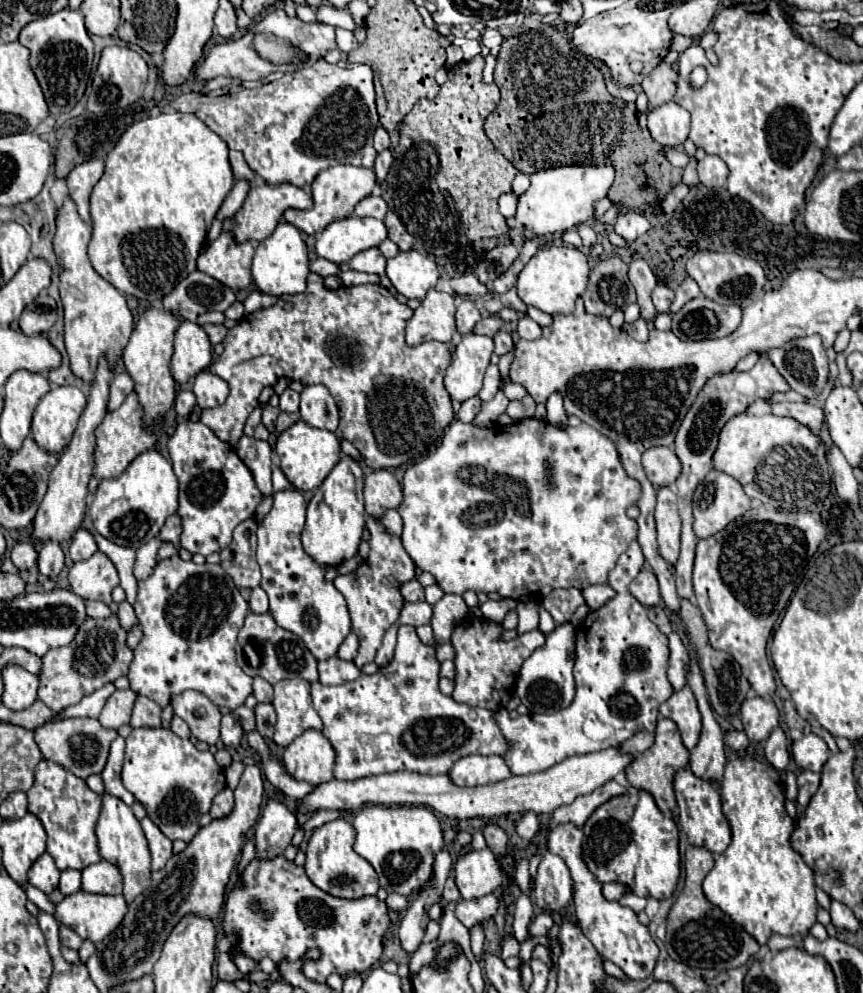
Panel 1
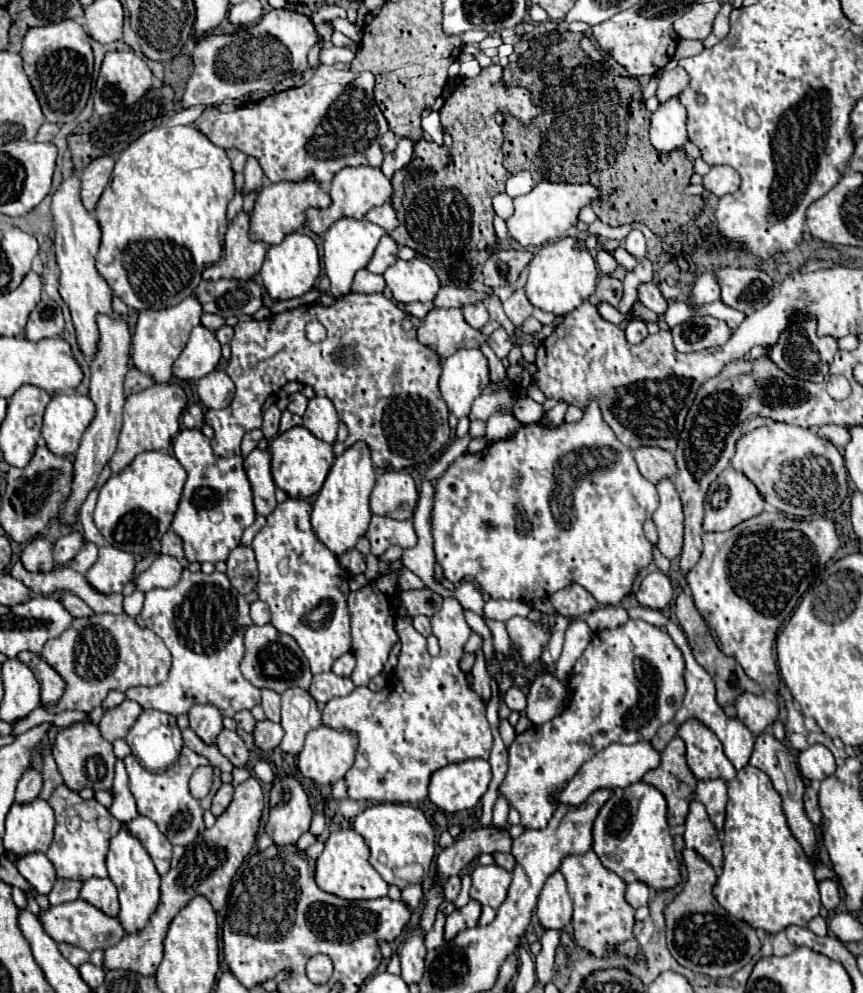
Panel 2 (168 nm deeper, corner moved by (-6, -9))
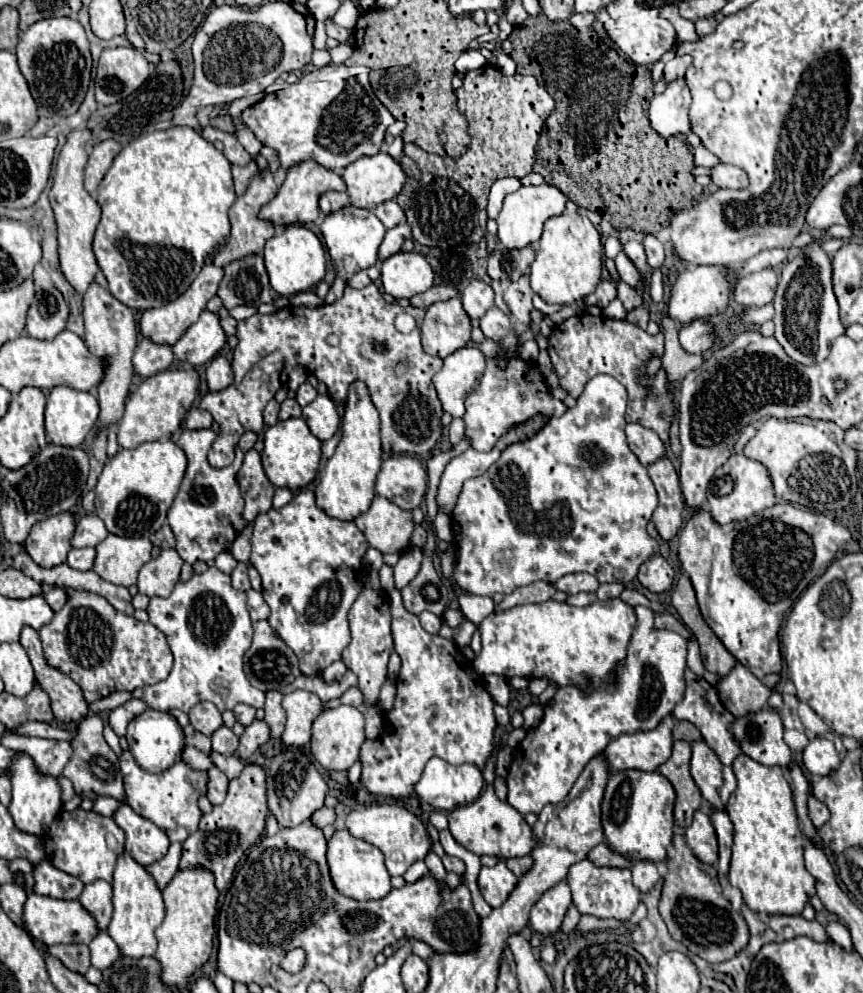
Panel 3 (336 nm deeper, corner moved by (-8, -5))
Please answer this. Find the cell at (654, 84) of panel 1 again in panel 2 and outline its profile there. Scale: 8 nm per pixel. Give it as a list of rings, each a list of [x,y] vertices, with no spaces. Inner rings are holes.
[[[678,66],[674,70],[662,70],[656,98],[660,104],[664,104],[668,98],[678,98],[686,88],[688,88],[688,74],[684,68]]]

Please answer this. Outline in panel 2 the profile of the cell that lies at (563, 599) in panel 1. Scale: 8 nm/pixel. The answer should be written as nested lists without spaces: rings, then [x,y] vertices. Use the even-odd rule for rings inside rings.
[[[578,584],[566,586],[564,590],[552,594],[550,602],[552,602],[556,614],[560,614],[568,620],[582,618],[584,614],[590,614],[594,608],[598,608],[598,602],[594,600],[594,596]]]

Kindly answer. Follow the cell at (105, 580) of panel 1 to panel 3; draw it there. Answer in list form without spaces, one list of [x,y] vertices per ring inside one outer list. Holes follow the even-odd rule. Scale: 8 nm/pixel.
[[[108,534],[108,538],[96,546],[94,572],[112,584],[122,584],[122,586],[136,584],[134,578],[138,576],[138,570],[146,562],[150,562],[150,550],[152,544],[146,538],[118,538],[116,534]]]

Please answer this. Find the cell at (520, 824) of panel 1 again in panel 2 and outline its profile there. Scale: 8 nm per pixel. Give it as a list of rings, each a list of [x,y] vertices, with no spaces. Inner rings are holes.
[[[628,620],[616,630],[594,634],[592,646],[588,646],[576,660],[568,676],[568,686],[572,690],[568,708],[554,720],[516,734],[508,748],[508,772],[500,784],[500,794],[504,794],[508,802],[520,812],[520,824],[524,830],[542,830],[548,824],[552,812],[556,810],[556,802],[550,800],[552,792],[560,790],[586,760],[594,758],[600,750],[614,742],[636,744],[652,740],[660,726],[674,720],[684,696],[684,658],[664,630],[644,620]]]

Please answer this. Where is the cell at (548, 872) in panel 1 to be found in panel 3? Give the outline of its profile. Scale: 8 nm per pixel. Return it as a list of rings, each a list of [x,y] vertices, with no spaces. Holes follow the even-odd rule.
[[[566,882],[556,884],[548,892],[544,892],[542,898],[532,906],[530,920],[528,920],[530,928],[546,938],[554,936],[560,930],[570,904],[572,904],[572,898],[570,898],[568,884]]]

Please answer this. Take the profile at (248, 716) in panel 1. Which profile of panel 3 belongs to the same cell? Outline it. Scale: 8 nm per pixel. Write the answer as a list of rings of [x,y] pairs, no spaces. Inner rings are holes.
[[[238,704],[238,706],[234,706],[234,716],[236,716],[236,722],[240,722],[242,726],[250,726],[252,722],[254,722],[254,712],[256,712],[256,708],[252,708],[252,706],[248,706],[248,704]]]

